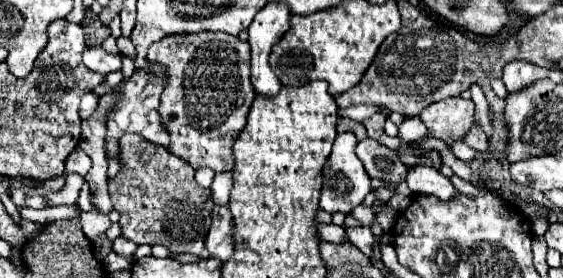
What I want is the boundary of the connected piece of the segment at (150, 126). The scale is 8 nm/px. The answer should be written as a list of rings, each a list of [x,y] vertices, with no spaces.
[[[147,62],[145,70],[135,70],[135,74],[131,78],[123,78],[121,84],[117,88],[113,88],[113,92],[121,92],[121,100],[115,102],[115,106],[107,118],[107,140],[105,140],[107,158],[115,158],[121,162],[119,136],[127,134],[127,132],[141,134],[143,138],[147,138],[153,144],[159,144],[165,148],[169,146],[169,132],[165,132],[165,124],[161,122],[161,114],[159,114],[161,92],[165,88],[167,78],[169,78],[169,74],[167,74],[165,66],[157,66],[157,64]]]

